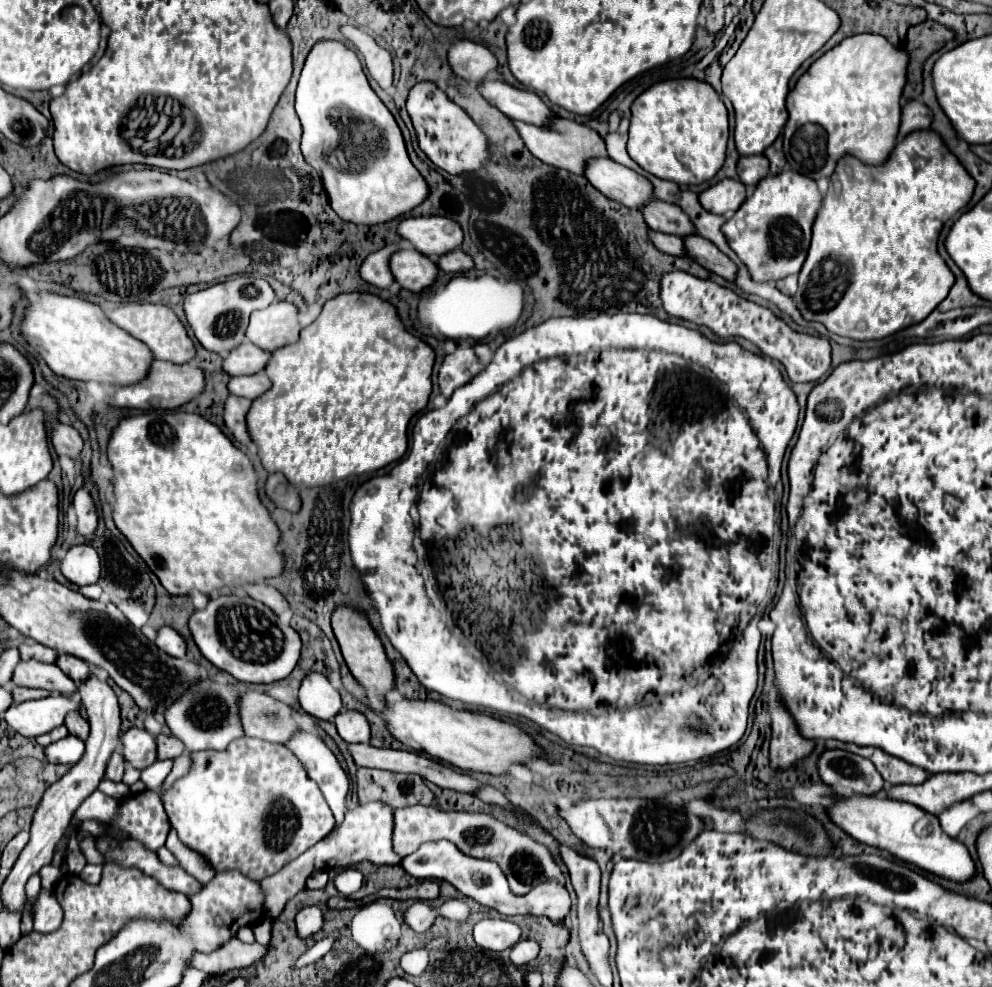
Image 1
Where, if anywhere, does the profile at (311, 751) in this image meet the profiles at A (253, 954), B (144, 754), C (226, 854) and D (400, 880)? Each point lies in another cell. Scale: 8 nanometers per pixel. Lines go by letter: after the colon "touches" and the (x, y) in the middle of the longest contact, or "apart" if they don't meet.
A: apart
B: apart
C: touches (313, 781)
D: apart

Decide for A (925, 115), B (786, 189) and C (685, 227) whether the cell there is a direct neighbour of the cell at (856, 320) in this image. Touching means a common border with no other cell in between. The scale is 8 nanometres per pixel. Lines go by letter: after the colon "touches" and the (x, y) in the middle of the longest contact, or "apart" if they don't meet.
A: touches (911, 132)
B: touches (811, 234)
C: apart

